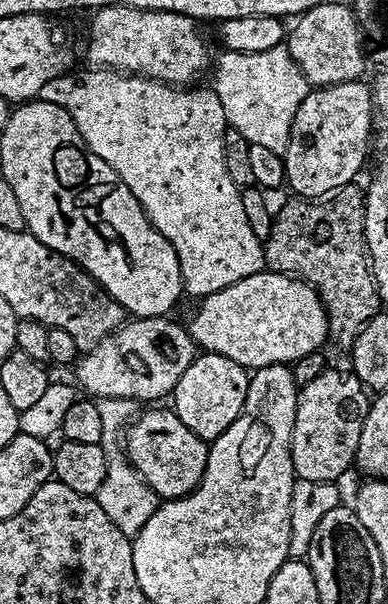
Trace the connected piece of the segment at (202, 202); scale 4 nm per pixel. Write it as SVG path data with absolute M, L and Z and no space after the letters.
M285 45L247 54L227 50L219 55L213 71L214 90L219 99L210 90L190 90L194 88L183 88L113 68L90 68L87 74L71 73L53 78L38 93L41 101L67 110L86 147L96 152L96 156L107 162L116 176L128 184L151 224L172 244L180 260L183 287L197 296L216 293L264 270L263 243L252 232L248 216L244 216L242 190L232 176L228 176L228 168L224 168L222 133L228 129L229 123L250 144L261 144L263 148L272 148L272 152L285 155L296 112L303 109L308 98L307 80Z

